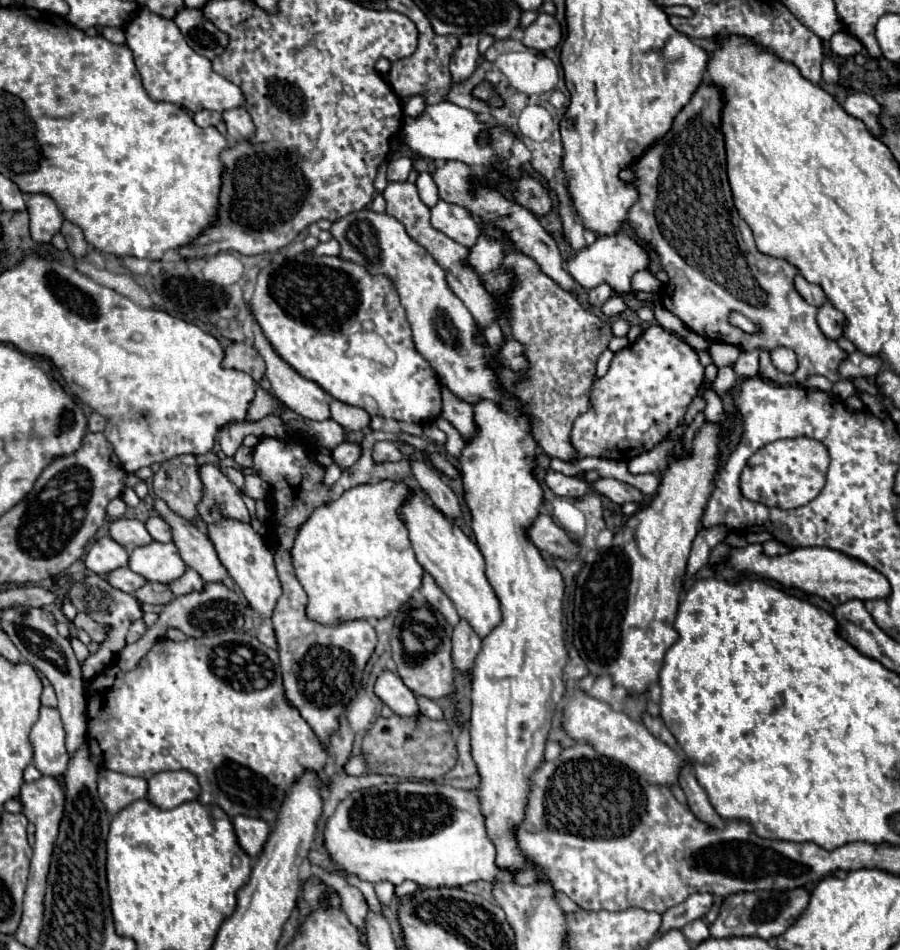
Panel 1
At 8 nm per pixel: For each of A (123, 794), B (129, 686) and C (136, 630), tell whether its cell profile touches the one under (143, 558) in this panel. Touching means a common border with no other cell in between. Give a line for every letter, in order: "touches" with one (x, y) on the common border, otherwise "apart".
A: apart
B: apart
C: apart

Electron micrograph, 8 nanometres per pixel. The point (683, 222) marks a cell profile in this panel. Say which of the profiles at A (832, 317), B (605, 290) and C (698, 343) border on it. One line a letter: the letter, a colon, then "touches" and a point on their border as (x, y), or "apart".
A: touches (821, 329)
B: apart
C: touches (701, 335)

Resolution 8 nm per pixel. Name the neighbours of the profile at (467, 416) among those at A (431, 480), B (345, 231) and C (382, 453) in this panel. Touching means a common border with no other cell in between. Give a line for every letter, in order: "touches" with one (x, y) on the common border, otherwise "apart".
A: apart
B: touches (456, 396)
C: apart

